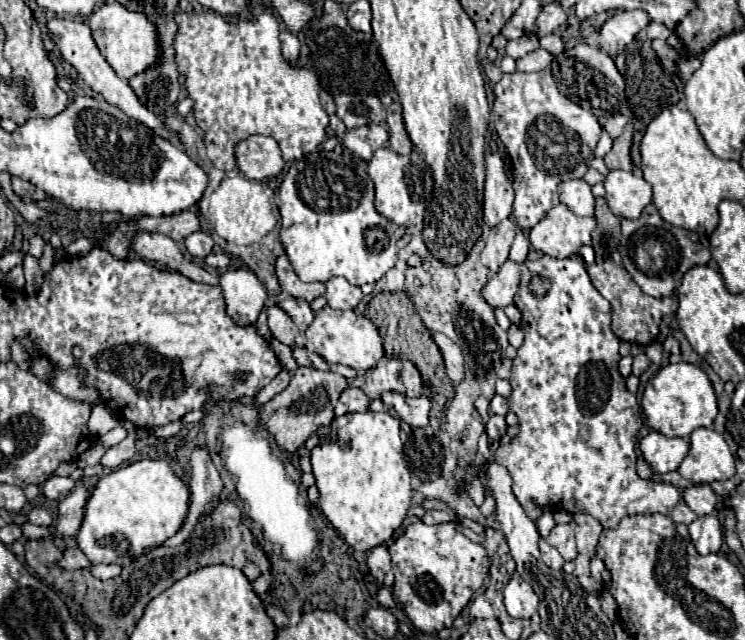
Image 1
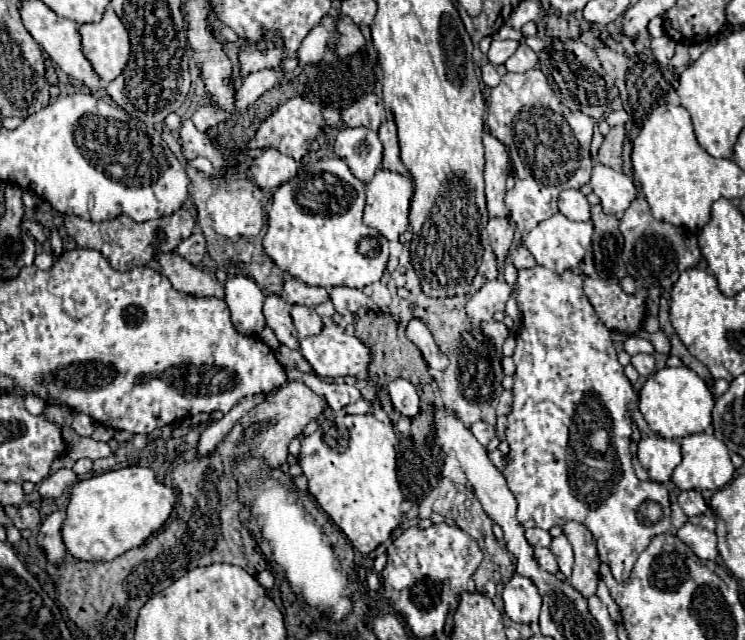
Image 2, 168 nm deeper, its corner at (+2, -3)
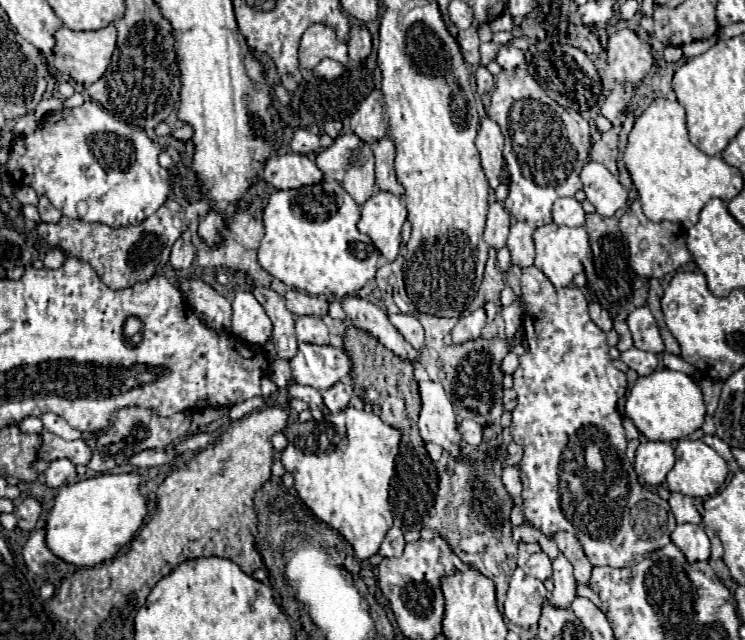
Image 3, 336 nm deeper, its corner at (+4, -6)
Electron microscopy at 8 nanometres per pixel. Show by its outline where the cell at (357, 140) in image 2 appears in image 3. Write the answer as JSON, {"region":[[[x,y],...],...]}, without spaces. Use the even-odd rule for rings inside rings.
{"region":[[[354,132],[340,134],[330,148],[322,150],[316,156],[316,166],[324,172],[326,180],[338,180],[358,204],[364,204],[368,196],[372,196],[374,192],[374,186],[376,186],[374,184],[374,154],[370,150],[370,144],[360,140]]]}

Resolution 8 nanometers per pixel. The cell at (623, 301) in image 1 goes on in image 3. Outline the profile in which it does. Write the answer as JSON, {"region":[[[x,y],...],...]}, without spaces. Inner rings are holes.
{"region":[[[588,302],[588,312],[590,312],[592,322],[594,322],[600,330],[604,330],[604,332],[612,330],[612,318],[610,318],[610,312],[608,312],[606,308],[602,308],[598,302]]]}

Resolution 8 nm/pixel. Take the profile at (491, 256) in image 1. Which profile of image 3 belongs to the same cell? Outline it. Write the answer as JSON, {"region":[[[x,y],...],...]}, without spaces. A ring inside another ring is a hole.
{"region":[[[492,200],[488,210],[488,220],[486,220],[486,230],[484,230],[486,244],[496,250],[504,248],[508,238],[508,228],[510,228],[510,214],[500,202]]]}

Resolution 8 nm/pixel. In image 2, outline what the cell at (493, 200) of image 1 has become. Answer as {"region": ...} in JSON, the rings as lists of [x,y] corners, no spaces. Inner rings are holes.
{"region":[[[484,131],[482,145],[486,157],[484,181],[486,181],[488,213],[490,217],[508,217],[510,211],[504,205],[506,177],[508,177],[508,151],[490,131]]]}

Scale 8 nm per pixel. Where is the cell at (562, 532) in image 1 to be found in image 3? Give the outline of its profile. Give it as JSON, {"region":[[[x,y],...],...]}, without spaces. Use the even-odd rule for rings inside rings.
{"region":[[[558,554],[556,560],[552,560],[554,566],[554,590],[550,594],[550,602],[560,608],[570,608],[572,600],[576,598],[576,580],[572,574],[572,564],[568,564],[564,554]]]}

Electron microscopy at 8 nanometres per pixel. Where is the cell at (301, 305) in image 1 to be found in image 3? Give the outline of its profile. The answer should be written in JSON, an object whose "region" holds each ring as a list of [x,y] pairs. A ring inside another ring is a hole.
{"region":[[[296,316],[296,336],[300,342],[328,344],[328,328],[320,316]]]}

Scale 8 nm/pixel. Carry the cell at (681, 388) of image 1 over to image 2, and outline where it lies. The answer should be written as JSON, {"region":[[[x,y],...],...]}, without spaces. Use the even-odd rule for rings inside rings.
{"region":[[[664,367],[650,375],[640,389],[638,409],[644,415],[652,431],[660,433],[666,439],[682,439],[694,433],[702,433],[710,423],[710,411],[714,407],[714,397],[708,391],[704,379],[700,379],[692,369]]]}

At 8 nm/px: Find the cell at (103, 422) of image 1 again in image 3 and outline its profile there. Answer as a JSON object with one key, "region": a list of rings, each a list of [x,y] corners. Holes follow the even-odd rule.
{"region":[[[44,414],[44,416],[42,416],[42,424],[44,424],[46,430],[50,430],[50,432],[62,436],[64,440],[78,440],[78,438],[82,438],[82,432],[76,430],[76,428],[72,428],[62,416]]]}

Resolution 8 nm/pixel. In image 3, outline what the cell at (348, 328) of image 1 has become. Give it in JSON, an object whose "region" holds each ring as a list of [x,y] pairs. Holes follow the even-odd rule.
{"region":[[[298,342],[298,354],[290,360],[290,366],[294,382],[326,390],[336,384],[336,380],[350,376],[352,358],[344,348]]]}

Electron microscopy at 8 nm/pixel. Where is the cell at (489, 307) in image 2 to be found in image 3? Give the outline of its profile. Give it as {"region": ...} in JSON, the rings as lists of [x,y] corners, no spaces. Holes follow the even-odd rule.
{"region":[[[484,306],[474,310],[472,314],[468,316],[462,316],[458,320],[458,324],[452,328],[450,332],[450,338],[454,344],[462,344],[462,342],[468,342],[468,340],[474,340],[480,336],[480,330],[486,326],[486,312],[484,312]]]}

